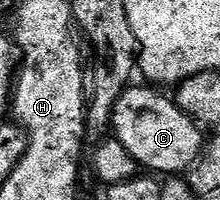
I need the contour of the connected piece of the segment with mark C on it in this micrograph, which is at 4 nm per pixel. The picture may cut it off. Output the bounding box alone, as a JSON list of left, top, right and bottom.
[112,84,204,176]

